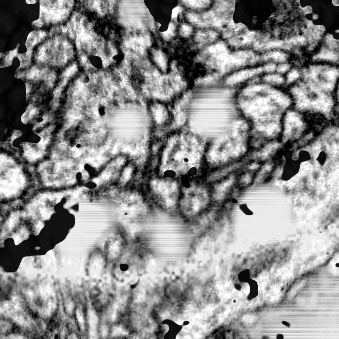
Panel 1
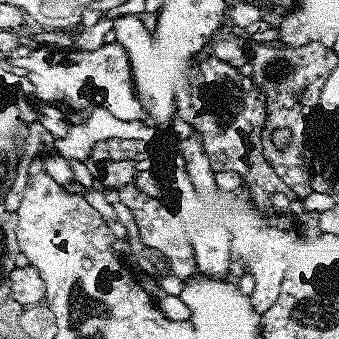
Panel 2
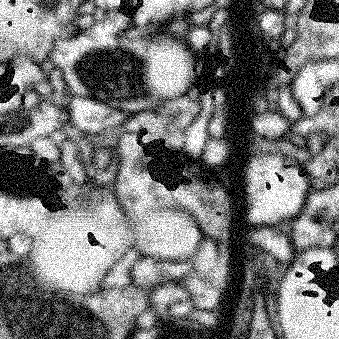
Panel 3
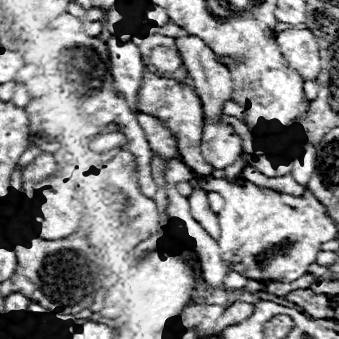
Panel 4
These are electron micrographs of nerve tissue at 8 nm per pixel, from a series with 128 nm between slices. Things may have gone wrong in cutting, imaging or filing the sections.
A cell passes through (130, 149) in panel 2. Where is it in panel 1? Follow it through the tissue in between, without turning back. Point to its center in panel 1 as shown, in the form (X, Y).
(111, 242)

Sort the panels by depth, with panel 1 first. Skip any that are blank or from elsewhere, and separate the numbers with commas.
1, 2, 4, 3

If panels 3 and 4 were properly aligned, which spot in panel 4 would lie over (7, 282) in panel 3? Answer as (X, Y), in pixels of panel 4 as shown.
(320, 11)

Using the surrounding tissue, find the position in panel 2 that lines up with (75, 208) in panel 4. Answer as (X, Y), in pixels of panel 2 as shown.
(266, 141)

